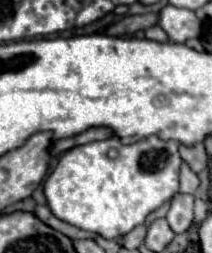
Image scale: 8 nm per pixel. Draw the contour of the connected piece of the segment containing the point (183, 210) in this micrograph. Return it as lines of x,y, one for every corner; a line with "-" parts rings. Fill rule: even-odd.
176,194
172,198
166,220
168,220
172,232
176,232
176,234
188,230
188,226
194,220
194,196
192,194

